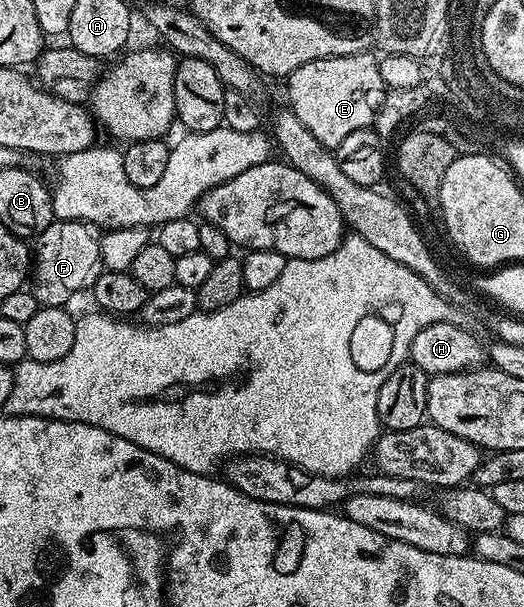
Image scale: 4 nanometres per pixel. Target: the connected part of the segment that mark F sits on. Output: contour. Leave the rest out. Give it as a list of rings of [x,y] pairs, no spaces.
[[[55,219],[52,225],[49,225],[48,228],[46,228],[42,234],[39,234],[34,242],[34,263],[32,266],[32,282],[34,278],[34,283],[32,283],[32,289],[34,291],[34,295],[38,300],[39,305],[41,307],[43,306],[65,307],[68,304],[66,302],[73,296],[74,293],[80,292],[84,288],[86,288],[86,290],[91,289],[94,285],[94,282],[101,274],[102,271],[101,259],[102,259],[101,239],[99,238],[97,231],[92,226],[90,226],[89,223],[80,221],[60,221],[58,219]]]

